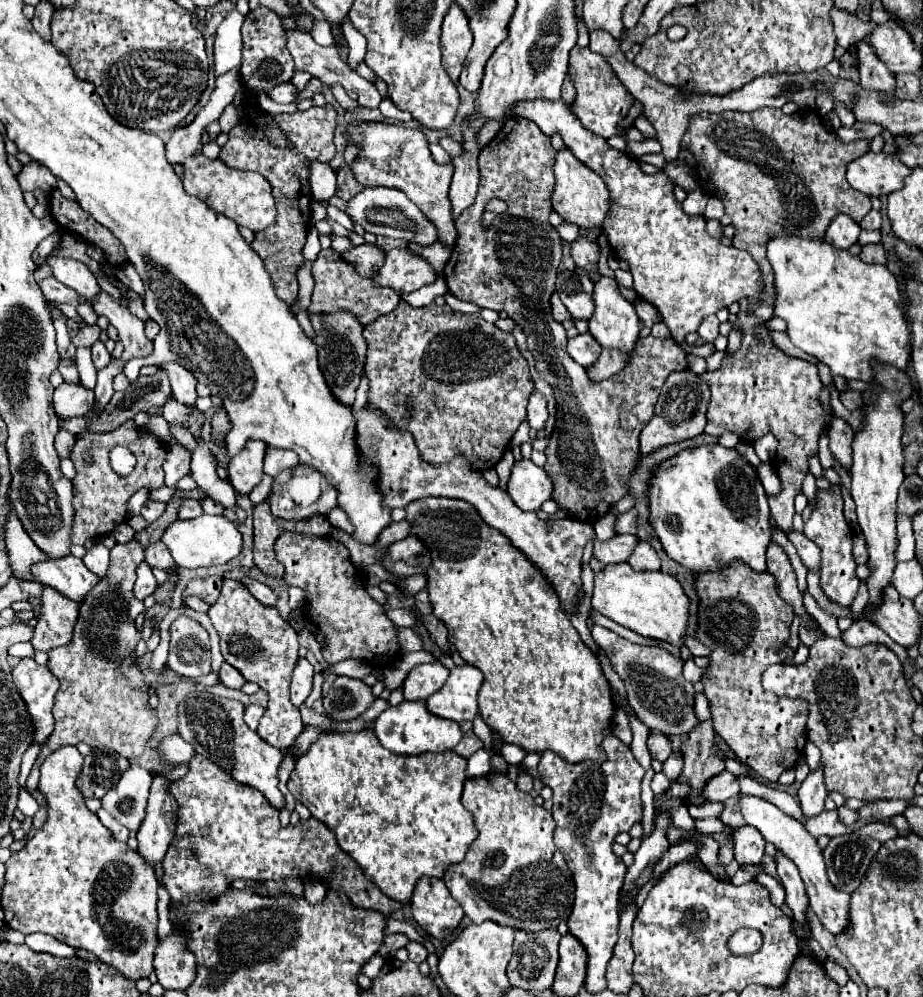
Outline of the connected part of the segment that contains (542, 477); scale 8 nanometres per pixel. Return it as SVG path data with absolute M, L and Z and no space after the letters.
M523 459L511 469L507 493L523 511L539 511L541 505L553 497L553 481L543 467Z

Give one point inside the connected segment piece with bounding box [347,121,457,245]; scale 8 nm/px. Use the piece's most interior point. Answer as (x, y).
(390, 155)

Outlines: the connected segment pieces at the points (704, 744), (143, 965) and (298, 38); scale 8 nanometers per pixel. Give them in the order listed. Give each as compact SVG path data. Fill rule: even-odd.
M701 721L689 731L689 741L685 743L685 773L681 775L681 781L691 783L691 795L687 797L687 803L697 803L697 793L701 791L701 785L717 773L725 769L723 759L713 755L715 747L715 731L711 721Z
M61 747L41 765L39 791L45 795L47 821L35 831L33 839L5 863L7 875L1 909L5 913L5 923L11 929L21 931L23 935L47 933L75 949L91 951L105 965L117 969L127 979L137 981L149 977L153 971L153 953L157 947L157 877L155 871L141 861L137 851L131 851L127 843L117 841L99 817L85 807L83 793L75 787L81 767L83 755L77 747Z
M287 29L287 41L289 41L289 51L291 51L291 55L293 55L293 61L295 61L295 71L311 73L313 77L321 79L321 81L327 83L327 85L341 83L347 91L355 91L355 93L357 93L357 99L359 99L359 103L361 103L363 107L371 107L371 109L379 107L381 95L379 95L377 87L375 87L371 81L359 77L353 69L349 69L349 67L339 59L339 53L337 53L335 47L321 47L321 45L317 45L317 43L313 41L313 37L311 37L309 33L299 31L299 29Z

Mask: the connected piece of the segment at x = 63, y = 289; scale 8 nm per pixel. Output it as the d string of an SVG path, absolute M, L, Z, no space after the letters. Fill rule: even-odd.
M45 279L39 283L41 291L45 293L47 299L55 301L55 303L67 303L67 305L73 305L73 307L79 307L81 305L81 299L79 299L79 293L69 289L67 285L59 283L57 279Z

